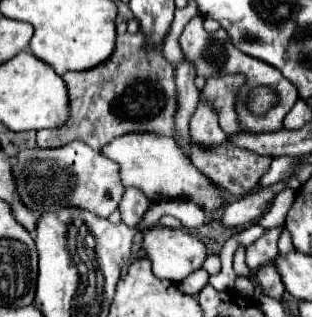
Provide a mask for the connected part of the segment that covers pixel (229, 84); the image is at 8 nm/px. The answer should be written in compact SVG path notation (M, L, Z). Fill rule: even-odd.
M215 75L209 77L201 95L209 99L217 113L219 113L219 125L229 135L243 133L243 127L239 123L235 103L237 103L237 91L245 85L245 75Z

